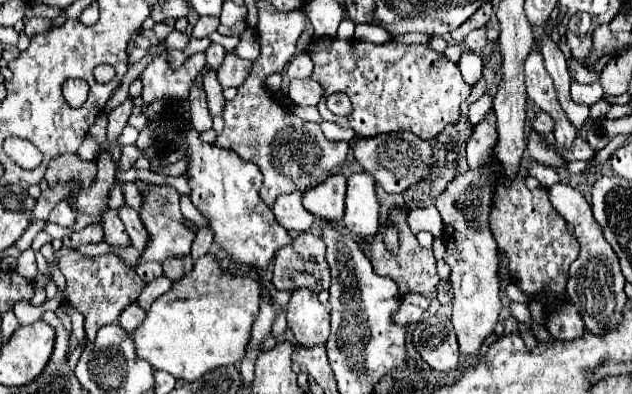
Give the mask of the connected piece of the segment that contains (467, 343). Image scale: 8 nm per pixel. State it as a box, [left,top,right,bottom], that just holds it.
[435,171,501,357]

